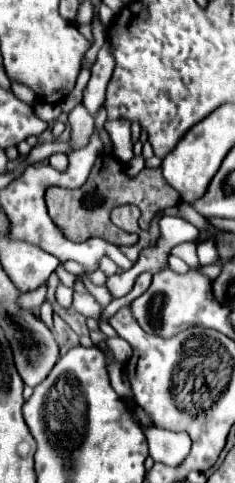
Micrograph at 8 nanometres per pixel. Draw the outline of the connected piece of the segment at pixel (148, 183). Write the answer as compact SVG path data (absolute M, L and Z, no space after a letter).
M101 154L97 158L97 164L93 166L87 182L81 188L77 188L77 190L69 190L69 188L61 188L61 186L49 186L47 188L45 200L47 200L49 216L55 222L55 226L69 240L83 242L87 238L97 236L97 238L103 238L103 240L115 244L115 246L133 246L139 240L139 236L123 232L109 218L109 214L115 206L137 204L139 210L141 210L139 226L141 226L141 230L147 230L155 212L169 208L169 206L177 206L181 202L179 192L175 192L165 182L159 168L145 168L135 178L127 178L127 176L123 176L123 170L117 168L117 166L121 166L121 164L113 154Z

